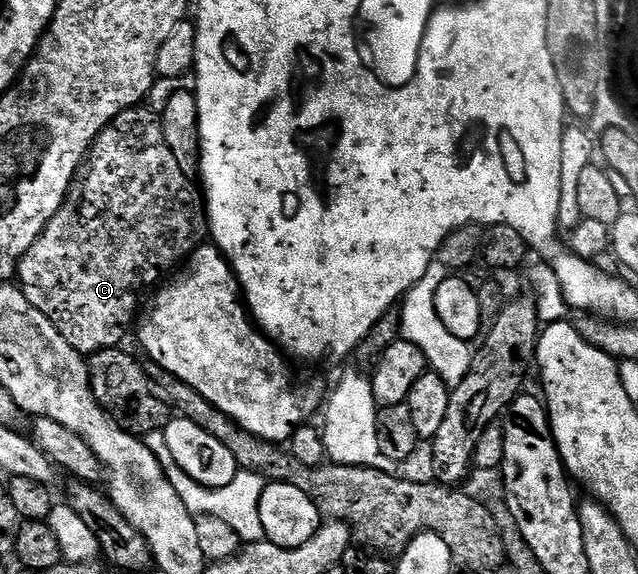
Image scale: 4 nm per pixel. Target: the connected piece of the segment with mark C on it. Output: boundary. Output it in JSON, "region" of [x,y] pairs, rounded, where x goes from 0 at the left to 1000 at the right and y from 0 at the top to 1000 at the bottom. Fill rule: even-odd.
{"region":[[[224,190],[190,195],[160,226],[135,277],[130,319],[127,310],[121,334],[107,343],[89,376],[77,383],[52,432],[45,432],[30,455],[27,497],[45,530],[71,544],[89,578],[96,578],[111,605],[132,620],[155,610],[182,608],[197,585],[205,559],[208,568],[219,545],[218,524],[224,510],[235,498],[248,500],[263,479],[279,472],[301,439],[320,427],[328,408],[313,326],[284,300],[265,251],[259,251],[254,204],[245,193],[241,199]]]}

